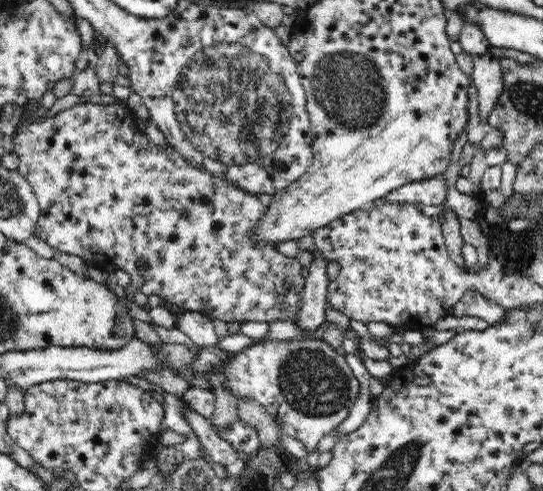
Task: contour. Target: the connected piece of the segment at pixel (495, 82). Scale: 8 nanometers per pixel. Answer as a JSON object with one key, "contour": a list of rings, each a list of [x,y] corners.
{"contour":[[[487,52],[476,57],[473,72],[470,75],[477,89],[479,113],[486,128],[491,109],[495,106],[499,93],[503,90],[501,67],[498,56],[493,52]]]}

